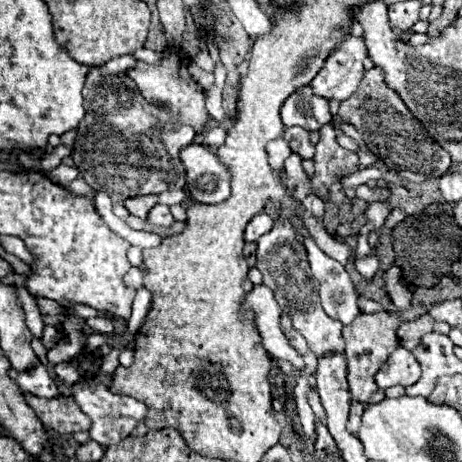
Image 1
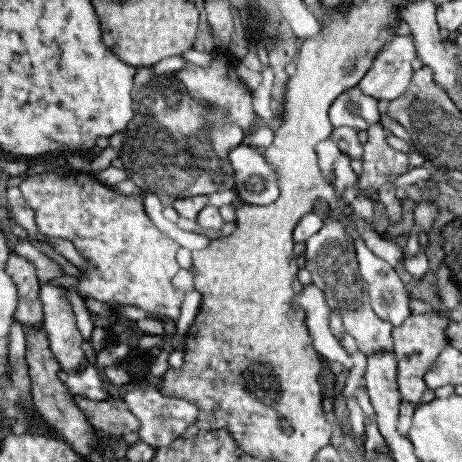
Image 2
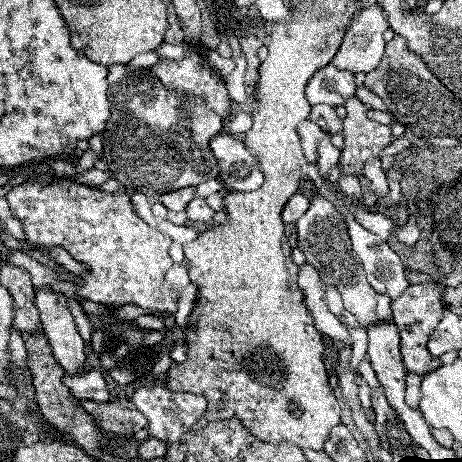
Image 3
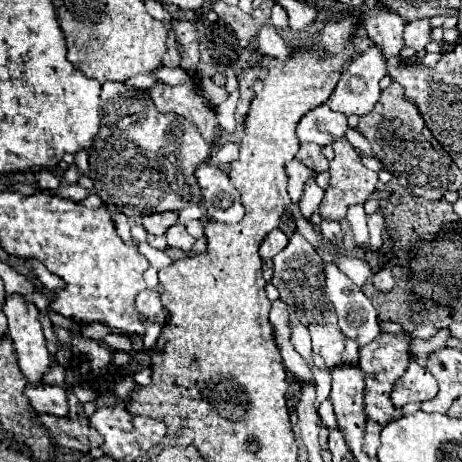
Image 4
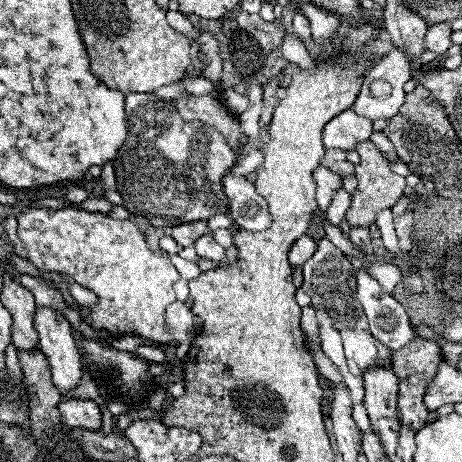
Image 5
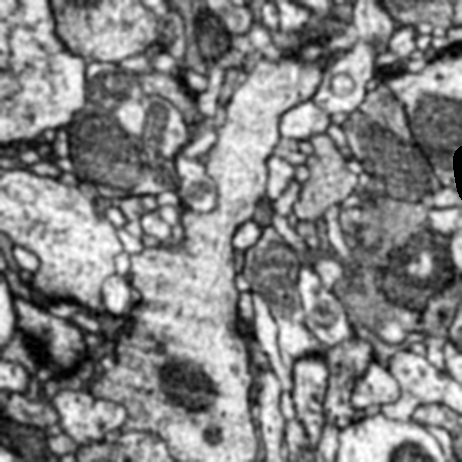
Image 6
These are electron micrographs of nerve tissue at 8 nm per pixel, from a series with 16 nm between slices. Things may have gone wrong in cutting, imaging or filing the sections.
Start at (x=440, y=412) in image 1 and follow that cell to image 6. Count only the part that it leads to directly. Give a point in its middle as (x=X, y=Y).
(x=368, y=450)

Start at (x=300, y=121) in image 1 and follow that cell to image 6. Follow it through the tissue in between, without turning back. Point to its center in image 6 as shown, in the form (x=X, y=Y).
(x=303, y=121)

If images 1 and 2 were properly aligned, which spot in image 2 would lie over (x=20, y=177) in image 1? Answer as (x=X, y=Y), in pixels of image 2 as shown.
(x=68, y=180)

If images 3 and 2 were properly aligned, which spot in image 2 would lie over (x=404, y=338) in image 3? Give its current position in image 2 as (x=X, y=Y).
(x=402, y=367)

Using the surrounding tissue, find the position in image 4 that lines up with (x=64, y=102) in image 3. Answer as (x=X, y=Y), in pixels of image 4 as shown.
(x=55, y=115)

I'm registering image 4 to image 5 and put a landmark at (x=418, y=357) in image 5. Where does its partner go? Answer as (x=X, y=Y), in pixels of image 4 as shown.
(x=386, y=353)

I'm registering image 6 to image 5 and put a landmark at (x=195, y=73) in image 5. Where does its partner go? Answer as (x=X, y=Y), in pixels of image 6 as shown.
(x=159, y=49)

